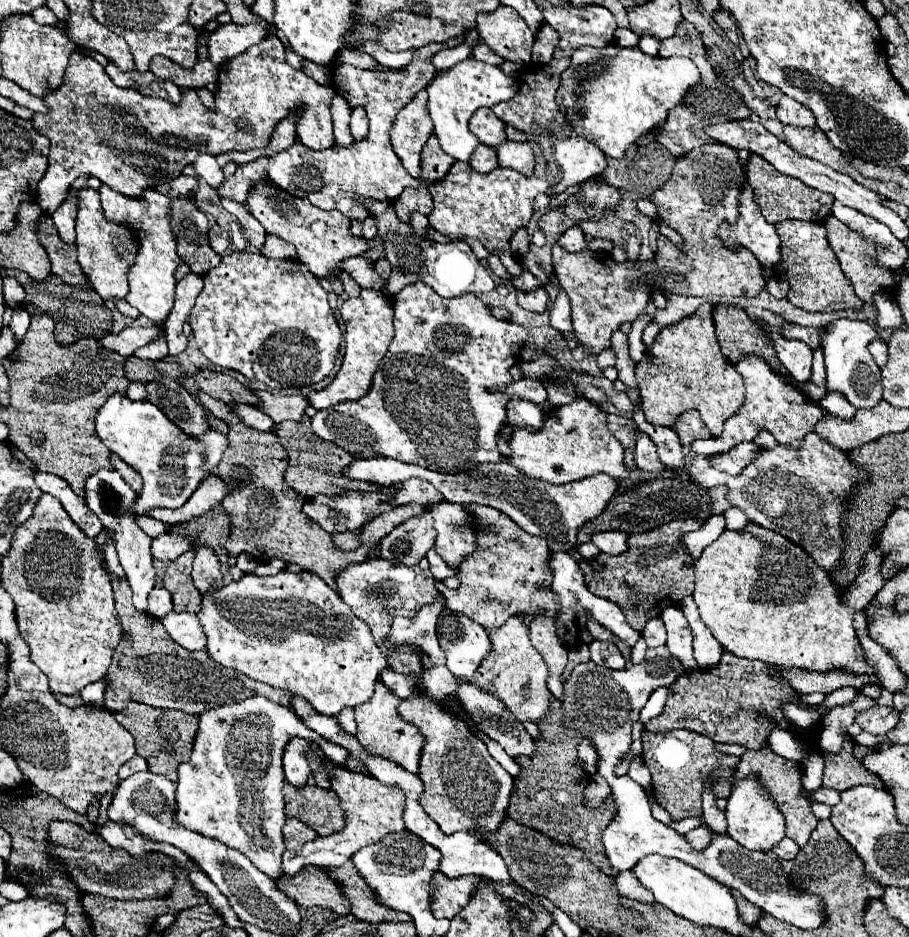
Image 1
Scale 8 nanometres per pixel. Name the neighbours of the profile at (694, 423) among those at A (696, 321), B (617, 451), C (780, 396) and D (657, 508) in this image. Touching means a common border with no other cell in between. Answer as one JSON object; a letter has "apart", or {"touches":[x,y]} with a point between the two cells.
{"A":{"touches":[700,417]},"B":"apart","C":{"touches":[699,439]},"D":"apart"}

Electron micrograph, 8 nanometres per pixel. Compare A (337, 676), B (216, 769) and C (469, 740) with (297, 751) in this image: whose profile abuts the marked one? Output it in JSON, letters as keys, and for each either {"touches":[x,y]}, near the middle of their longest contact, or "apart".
{"A":"apart","B":{"touches":[285,747]},"C":"apart"}

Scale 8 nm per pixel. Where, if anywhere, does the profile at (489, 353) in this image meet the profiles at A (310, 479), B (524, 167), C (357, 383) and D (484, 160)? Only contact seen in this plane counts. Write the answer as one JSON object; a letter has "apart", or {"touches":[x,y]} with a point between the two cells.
{"A":{"touches":[324,440]},"B":"apart","C":{"touches":[375,369]},"D":"apart"}

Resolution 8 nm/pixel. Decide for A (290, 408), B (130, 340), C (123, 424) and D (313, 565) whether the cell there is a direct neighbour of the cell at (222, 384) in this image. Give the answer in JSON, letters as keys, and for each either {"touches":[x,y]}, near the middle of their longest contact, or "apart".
{"A":{"touches":[257,397]},"B":"apart","C":"apart","D":{"touches":[211,396]}}

